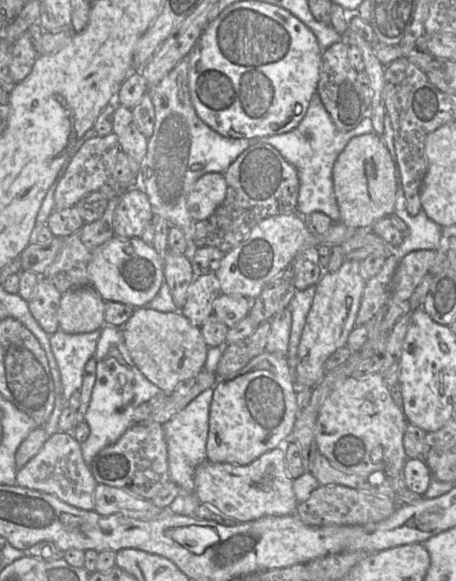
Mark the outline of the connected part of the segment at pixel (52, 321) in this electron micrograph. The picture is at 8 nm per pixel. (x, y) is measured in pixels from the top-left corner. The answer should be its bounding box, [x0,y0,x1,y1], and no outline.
[28,277,61,335]

